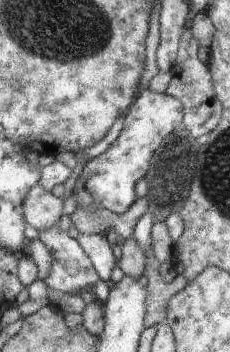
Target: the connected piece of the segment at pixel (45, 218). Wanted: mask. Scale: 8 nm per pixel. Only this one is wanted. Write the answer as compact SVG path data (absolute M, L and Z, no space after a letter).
M39 185L31 187L22 200L23 216L38 231L57 224L63 212L65 196L56 197Z

